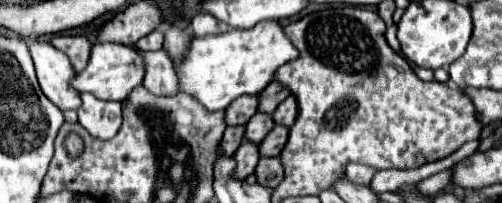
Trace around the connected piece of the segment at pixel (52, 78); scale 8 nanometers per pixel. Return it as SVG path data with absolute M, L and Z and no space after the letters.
M34 38L30 42L30 54L36 66L36 76L46 98L64 110L80 108L80 94L70 86L72 76L76 74L70 60L58 52L52 44Z

